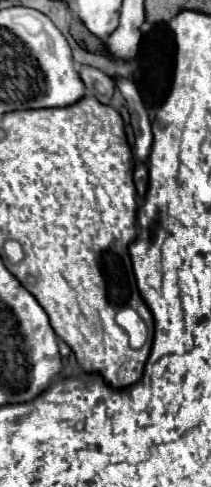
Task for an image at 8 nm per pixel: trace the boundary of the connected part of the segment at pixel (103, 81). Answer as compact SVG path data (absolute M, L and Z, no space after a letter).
M81 66L79 76L89 94L93 94L101 104L109 104L113 92L115 92L115 84L107 74L103 74L101 70L91 68L91 66Z

